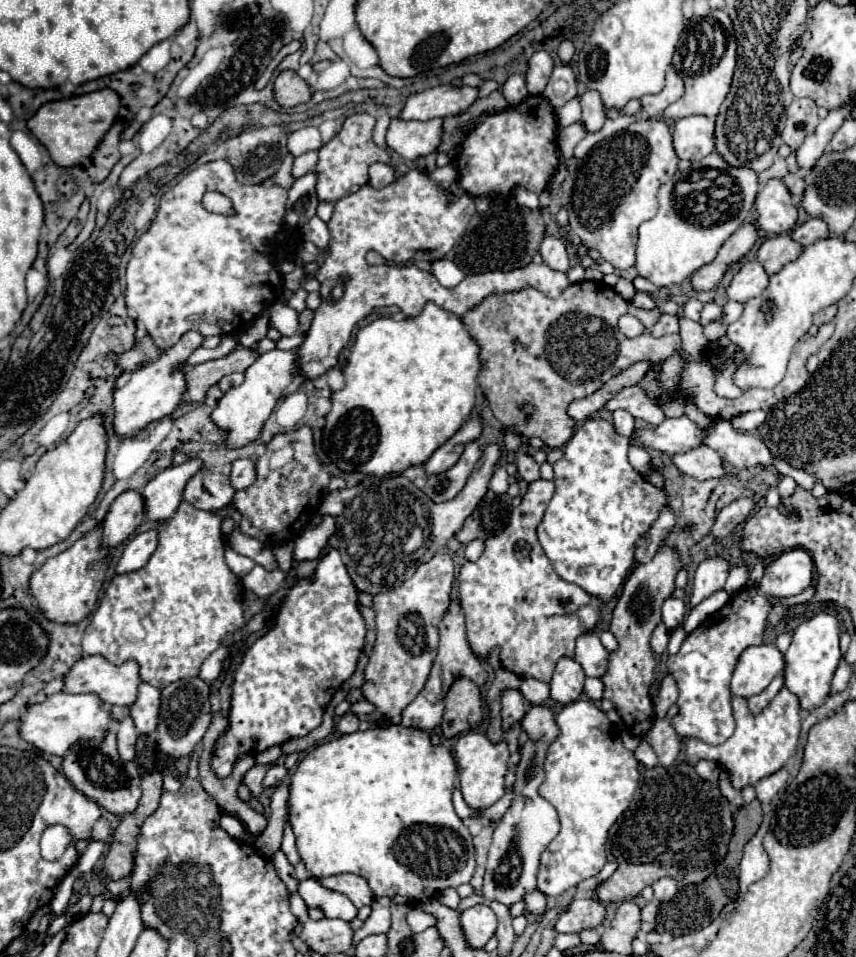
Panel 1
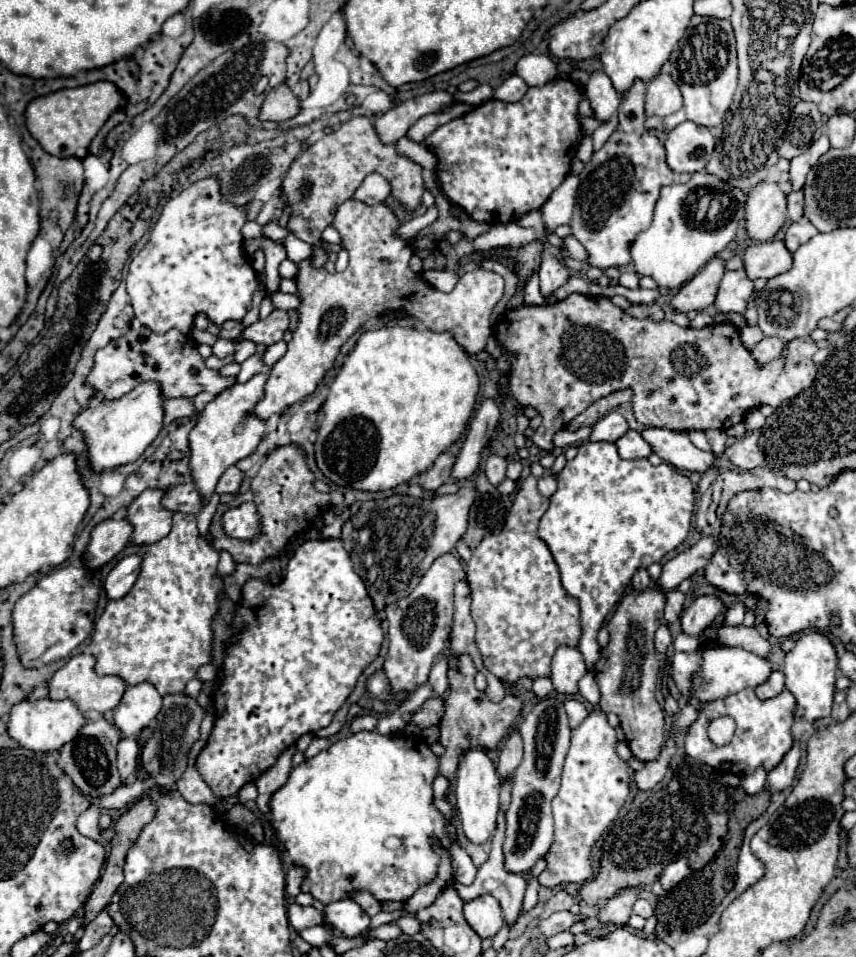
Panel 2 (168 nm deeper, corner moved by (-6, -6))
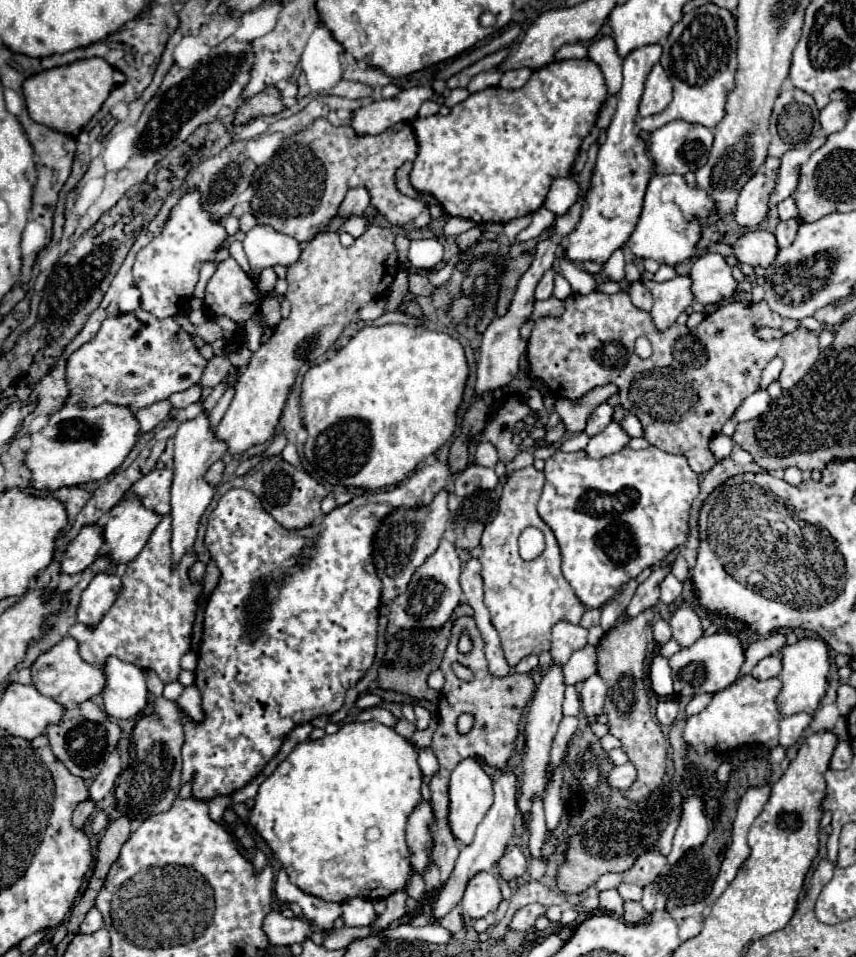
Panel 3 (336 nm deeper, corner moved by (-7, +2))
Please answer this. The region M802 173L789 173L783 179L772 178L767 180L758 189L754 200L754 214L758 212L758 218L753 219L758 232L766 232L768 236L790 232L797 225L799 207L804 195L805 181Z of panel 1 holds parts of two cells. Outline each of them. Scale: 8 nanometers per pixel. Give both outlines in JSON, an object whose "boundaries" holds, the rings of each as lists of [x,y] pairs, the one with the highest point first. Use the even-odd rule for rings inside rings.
{"boundaries":[[[[789,173],[783,178],[784,185],[788,188],[793,204],[797,207],[801,205],[801,200],[804,195],[805,181],[803,179],[804,174],[802,173]]],[[[772,178],[761,184],[753,207],[754,214],[758,212],[758,218],[753,219],[758,232],[777,235],[790,232],[797,225],[799,209],[793,204],[783,179]]]]}

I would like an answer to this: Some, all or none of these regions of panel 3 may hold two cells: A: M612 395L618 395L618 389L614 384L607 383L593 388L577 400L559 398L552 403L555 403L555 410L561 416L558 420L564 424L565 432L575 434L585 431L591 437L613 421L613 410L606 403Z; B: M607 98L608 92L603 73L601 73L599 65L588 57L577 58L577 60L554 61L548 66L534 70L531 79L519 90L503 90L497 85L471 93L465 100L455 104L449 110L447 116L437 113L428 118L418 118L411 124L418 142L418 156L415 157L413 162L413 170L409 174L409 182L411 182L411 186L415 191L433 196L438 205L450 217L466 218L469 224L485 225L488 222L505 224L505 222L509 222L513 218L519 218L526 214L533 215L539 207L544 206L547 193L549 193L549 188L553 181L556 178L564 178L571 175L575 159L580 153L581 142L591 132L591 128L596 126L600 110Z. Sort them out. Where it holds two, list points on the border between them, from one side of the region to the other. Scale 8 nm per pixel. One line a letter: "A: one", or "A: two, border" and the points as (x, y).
A: two, border (605, 403), (601, 403), (588, 416), (584, 430)
B: one

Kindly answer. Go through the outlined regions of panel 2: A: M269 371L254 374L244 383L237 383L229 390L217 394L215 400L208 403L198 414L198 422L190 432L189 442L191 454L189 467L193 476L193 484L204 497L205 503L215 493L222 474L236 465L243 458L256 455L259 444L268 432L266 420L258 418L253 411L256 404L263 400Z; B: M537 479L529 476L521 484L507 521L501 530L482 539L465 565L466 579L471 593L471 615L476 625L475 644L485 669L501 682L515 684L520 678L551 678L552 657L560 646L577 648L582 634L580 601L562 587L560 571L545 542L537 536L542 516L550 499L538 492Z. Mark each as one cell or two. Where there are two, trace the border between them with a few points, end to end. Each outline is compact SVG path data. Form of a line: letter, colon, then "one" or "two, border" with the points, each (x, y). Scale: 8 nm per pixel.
A: one
B: one

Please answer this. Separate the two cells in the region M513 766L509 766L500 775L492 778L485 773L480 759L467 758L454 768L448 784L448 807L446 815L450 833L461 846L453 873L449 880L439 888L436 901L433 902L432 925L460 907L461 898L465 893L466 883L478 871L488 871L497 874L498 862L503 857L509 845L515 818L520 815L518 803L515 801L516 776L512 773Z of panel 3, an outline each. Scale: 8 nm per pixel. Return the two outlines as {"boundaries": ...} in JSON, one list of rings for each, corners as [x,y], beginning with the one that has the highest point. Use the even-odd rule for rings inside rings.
{"boundaries":[[[[467,758],[454,768],[448,784],[448,807],[446,815],[450,833],[460,846],[473,841],[477,826],[482,822],[494,801],[493,780],[485,773],[480,759]]],[[[509,766],[504,771],[500,771],[500,775],[493,779],[494,801],[487,811],[482,822],[477,826],[473,841],[467,846],[461,846],[453,873],[449,880],[444,882],[439,888],[436,901],[433,902],[433,921],[432,925],[438,925],[439,921],[451,912],[453,909],[460,907],[461,898],[465,893],[466,883],[473,878],[478,871],[488,871],[497,874],[498,862],[503,857],[505,849],[509,845],[511,836],[513,836],[513,828],[515,826],[515,818],[520,815],[518,803],[515,801],[516,793],[516,776],[512,773],[513,766]]]]}

